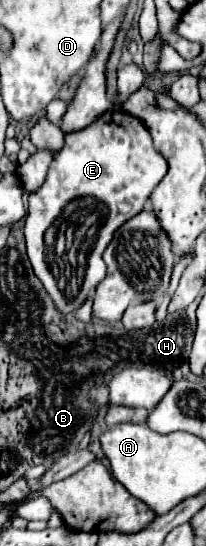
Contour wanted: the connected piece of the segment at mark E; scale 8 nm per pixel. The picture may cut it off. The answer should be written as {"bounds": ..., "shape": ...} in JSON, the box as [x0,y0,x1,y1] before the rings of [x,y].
{"bounds":[24,112,168,316],"shape":[[[106,112],[90,128],[66,134],[64,148],[54,156],[44,186],[28,198],[28,214],[24,226],[28,258],[34,274],[40,278],[62,316],[76,312],[86,302],[90,292],[96,290],[98,282],[106,276],[106,264],[102,260],[104,248],[110,244],[114,232],[118,226],[122,226],[122,222],[128,222],[134,218],[134,214],[144,210],[152,190],[160,184],[166,172],[168,164],[154,150],[150,132],[138,118],[126,112]]]}

